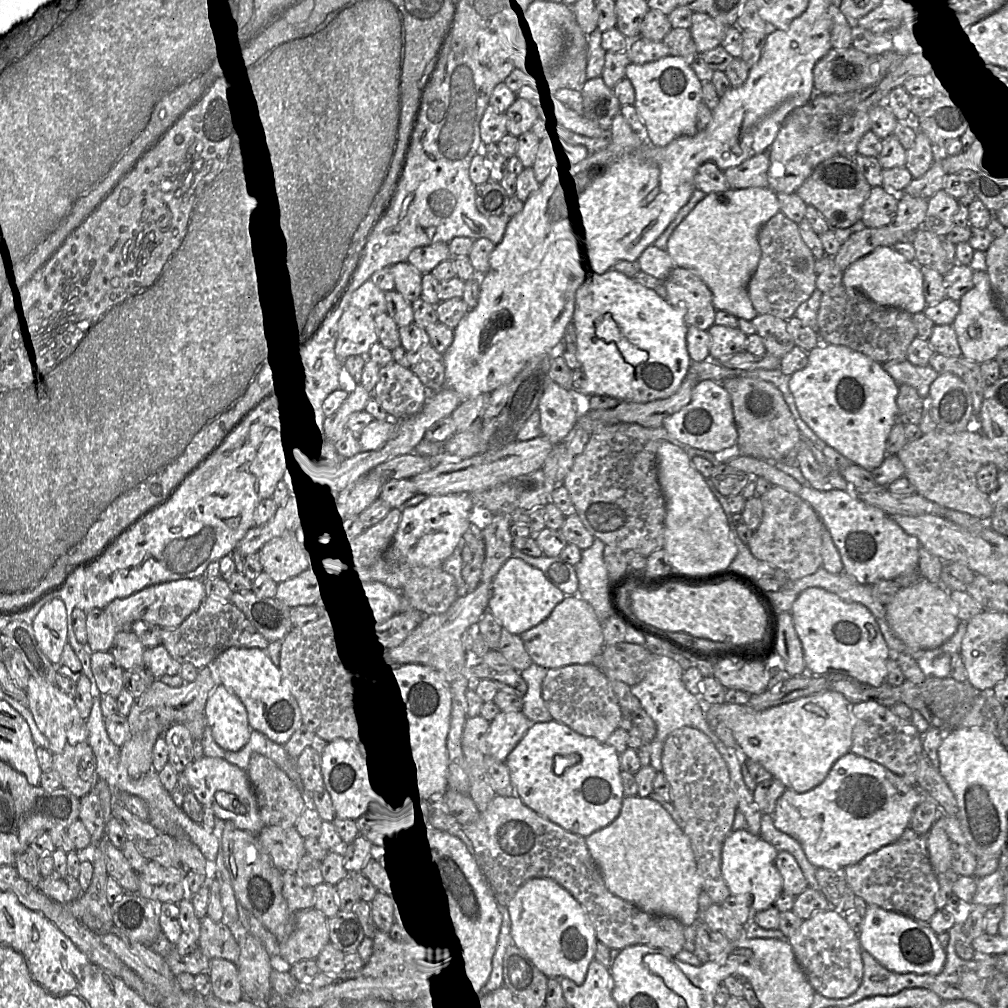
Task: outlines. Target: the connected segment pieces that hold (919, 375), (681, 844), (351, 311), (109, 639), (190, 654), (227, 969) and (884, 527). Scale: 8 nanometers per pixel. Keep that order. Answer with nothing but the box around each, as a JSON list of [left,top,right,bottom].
[[880,360,939,402],[584,795,702,927],[343,282,399,352],[86,608,129,651],[161,597,268,669],[194,958,242,1003],[724,456,920,585]]

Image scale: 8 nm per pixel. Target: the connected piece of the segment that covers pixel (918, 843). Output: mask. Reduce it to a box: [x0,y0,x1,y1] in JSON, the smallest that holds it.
[844,827,937,923]

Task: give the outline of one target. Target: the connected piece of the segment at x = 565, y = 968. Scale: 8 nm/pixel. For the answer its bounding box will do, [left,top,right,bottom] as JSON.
[509,877,598,985]

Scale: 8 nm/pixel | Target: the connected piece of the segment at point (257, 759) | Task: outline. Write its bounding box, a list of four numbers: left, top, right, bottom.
[246,754,305,827]

